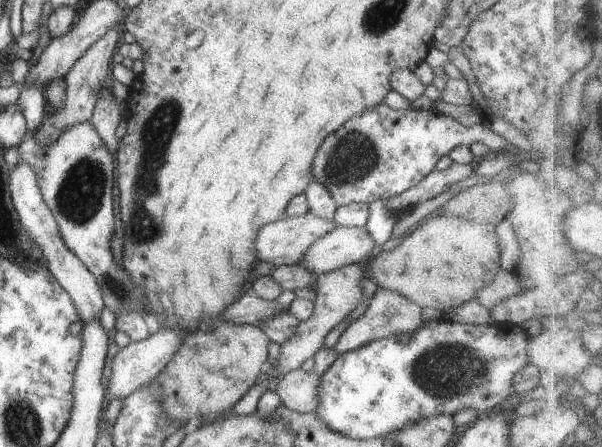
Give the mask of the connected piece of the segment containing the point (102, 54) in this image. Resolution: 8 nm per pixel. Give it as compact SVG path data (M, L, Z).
M119 22L117 26L113 26L105 36L99 38L98 42L95 42L89 50L87 50L79 61L67 72L67 75L63 78L63 82L67 84L65 88L65 106L59 110L59 112L48 113L47 118L43 122L43 126L37 130L34 138L39 140L39 144L47 144L57 140L61 130L73 126L73 124L78 124L79 122L90 122L101 98L101 88L103 86L108 86L112 82L111 75L111 57L116 53L117 41L121 37L123 30L121 29L122 22Z

